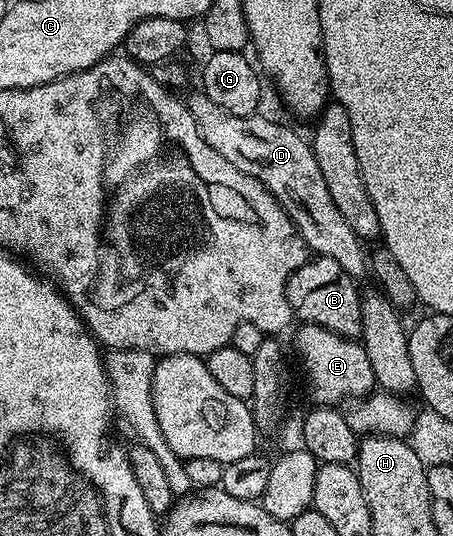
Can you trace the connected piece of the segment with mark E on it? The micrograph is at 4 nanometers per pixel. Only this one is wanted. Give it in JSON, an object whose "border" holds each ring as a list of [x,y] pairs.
{"border":[[[312,323],[297,327],[294,328],[295,351],[303,362],[303,371],[307,374],[307,383],[311,386],[311,395],[316,404],[343,405],[346,399],[362,401],[376,390],[373,365],[369,365],[362,342],[346,339]]]}

